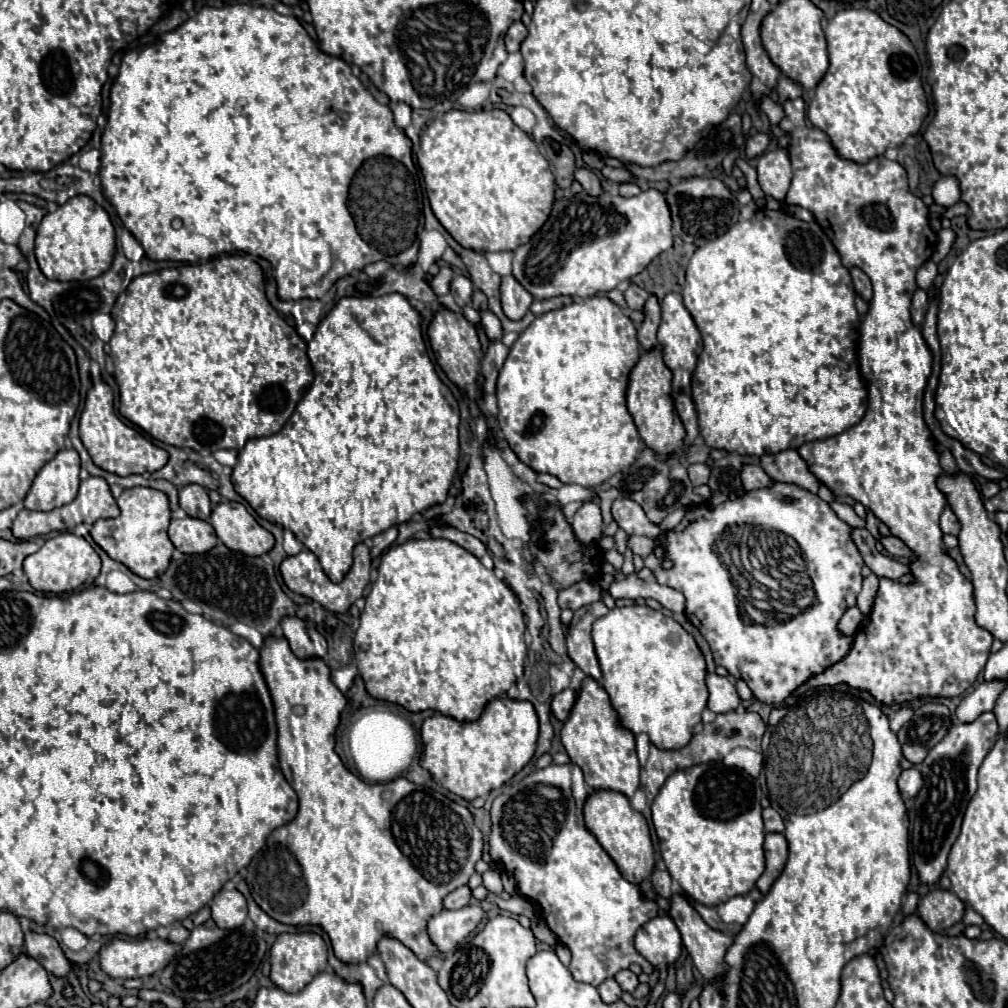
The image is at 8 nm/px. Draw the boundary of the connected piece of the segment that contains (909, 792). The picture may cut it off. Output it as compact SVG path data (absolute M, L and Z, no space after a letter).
M910 768L910 770L902 770L900 778L898 778L898 788L902 792L904 798L914 798L918 794L922 786L922 776L916 768Z

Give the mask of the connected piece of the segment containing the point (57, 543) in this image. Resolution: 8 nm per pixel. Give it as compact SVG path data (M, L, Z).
M62 532L54 538L50 538L36 554L30 554L24 560L24 572L34 590L62 594L62 592L76 590L88 578L96 578L100 574L100 556L84 538L80 538L72 532Z

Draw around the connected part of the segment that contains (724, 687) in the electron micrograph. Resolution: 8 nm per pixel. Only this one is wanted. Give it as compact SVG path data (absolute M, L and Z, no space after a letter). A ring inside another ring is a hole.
M708 674L706 676L706 686L708 686L708 692L710 692L708 708L712 712L724 714L724 712L730 712L730 710L738 708L740 696L736 694L736 688L728 678L722 678L718 674Z

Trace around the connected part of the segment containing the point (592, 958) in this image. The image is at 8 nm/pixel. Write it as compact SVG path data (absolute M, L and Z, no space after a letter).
M572 762L562 766L550 764L548 768L528 774L518 784L504 786L504 790L494 798L490 808L490 858L494 862L504 864L506 872L514 876L518 892L538 904L544 922L556 934L558 942L570 948L572 962L568 970L574 980L600 986L604 980L614 978L620 970L630 968L630 964L640 964L642 970L650 976L654 972L654 966L634 948L634 934L642 924L646 924L658 914L658 906L654 900L644 900L640 896L638 884L632 884L622 878L614 860L586 830L582 818L582 806L586 796L588 788L582 770Z

